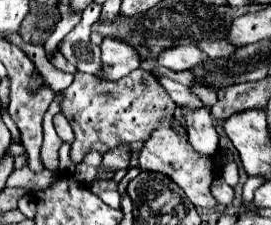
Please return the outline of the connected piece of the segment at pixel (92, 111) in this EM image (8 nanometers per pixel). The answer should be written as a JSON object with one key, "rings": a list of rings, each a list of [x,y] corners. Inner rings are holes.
{"rings":[[[136,69],[118,81],[102,81],[88,73],[76,73],[72,85],[62,91],[62,113],[74,127],[76,139],[72,141],[70,159],[78,165],[88,151],[106,153],[120,143],[146,141],[146,137],[158,129],[158,125],[170,125],[174,117],[174,101],[164,89],[154,85],[154,77],[144,69]]]}

